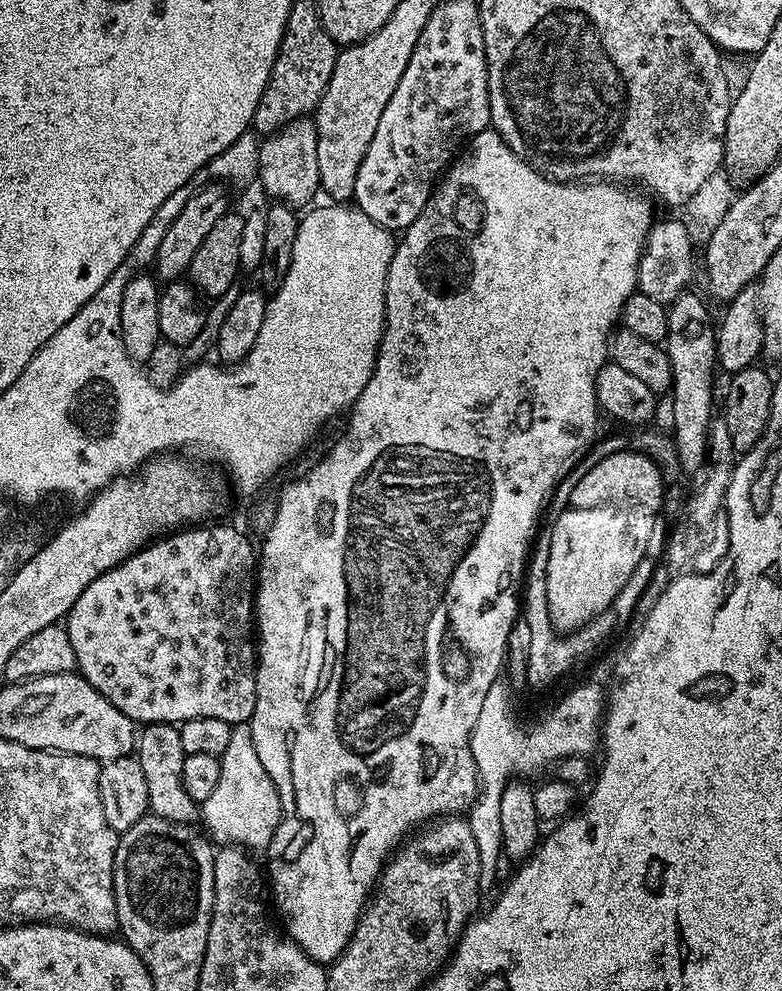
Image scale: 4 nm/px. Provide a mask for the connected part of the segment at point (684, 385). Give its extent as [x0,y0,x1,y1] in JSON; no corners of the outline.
[666,290,716,470]

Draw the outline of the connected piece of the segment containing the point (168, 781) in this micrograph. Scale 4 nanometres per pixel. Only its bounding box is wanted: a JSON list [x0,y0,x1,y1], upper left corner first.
[135,724,198,825]

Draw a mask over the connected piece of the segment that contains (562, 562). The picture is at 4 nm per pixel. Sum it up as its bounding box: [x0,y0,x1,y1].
[546,451,665,634]

